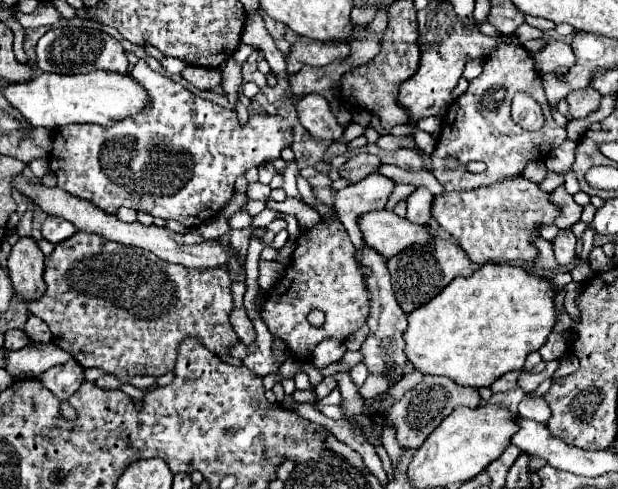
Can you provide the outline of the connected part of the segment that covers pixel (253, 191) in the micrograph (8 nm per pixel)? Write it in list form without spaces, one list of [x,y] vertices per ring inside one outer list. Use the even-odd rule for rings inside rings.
[[[259,181],[254,183],[249,183],[246,195],[248,199],[255,200],[255,199],[264,199],[262,196],[270,196],[271,188],[269,185],[263,184]]]

